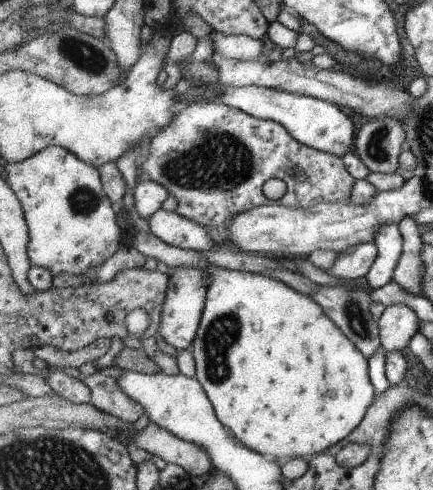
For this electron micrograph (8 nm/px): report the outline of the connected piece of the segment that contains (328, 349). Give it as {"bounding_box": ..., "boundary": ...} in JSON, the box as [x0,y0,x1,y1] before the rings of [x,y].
{"bounding_box":[194,265,374,462],"boundary":[[[216,265],[208,266],[210,273],[214,275],[214,281],[209,289],[206,309],[201,320],[201,326],[198,337],[194,342],[194,355],[198,364],[198,379],[205,385],[214,407],[217,409],[218,417],[222,425],[228,429],[237,441],[246,445],[248,449],[254,449],[258,453],[273,459],[276,462],[285,462],[296,457],[308,460],[311,456],[325,453],[328,449],[334,448],[334,445],[340,444],[362,423],[362,417],[366,409],[372,403],[374,387],[370,381],[368,371],[368,361],[365,354],[346,337],[345,333],[339,327],[336,327],[322,311],[321,305],[316,305],[314,299],[308,295],[302,295],[300,290],[286,285],[280,279],[268,277],[268,275],[256,274],[252,272],[236,271],[224,269]]]}

